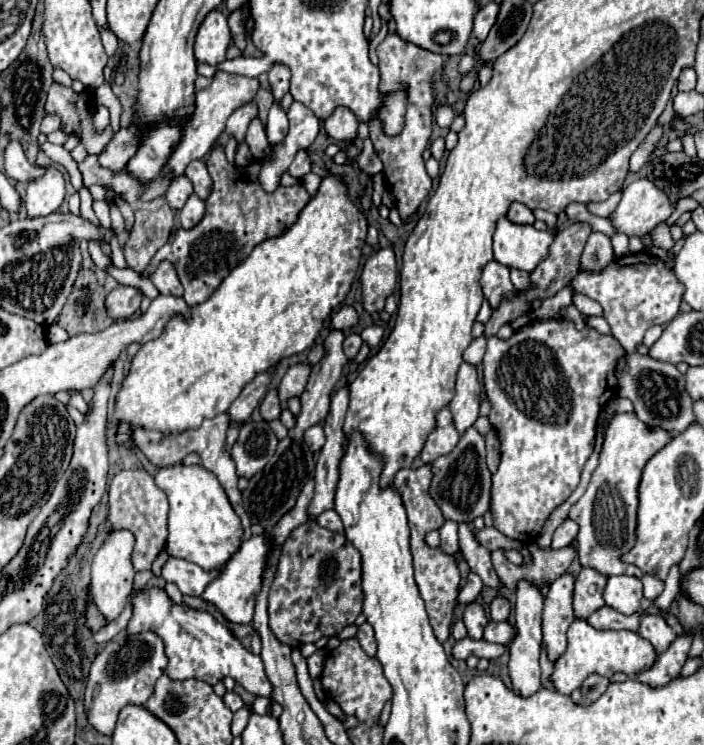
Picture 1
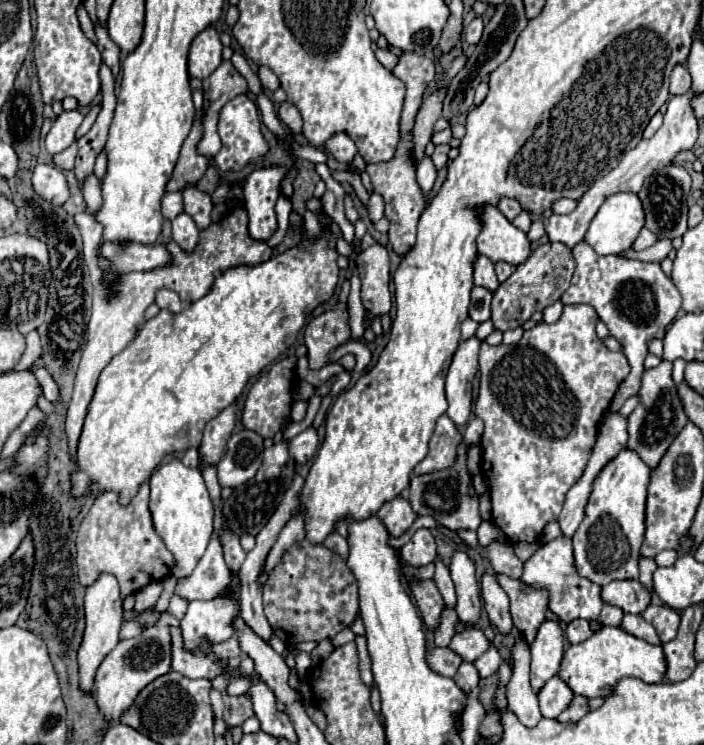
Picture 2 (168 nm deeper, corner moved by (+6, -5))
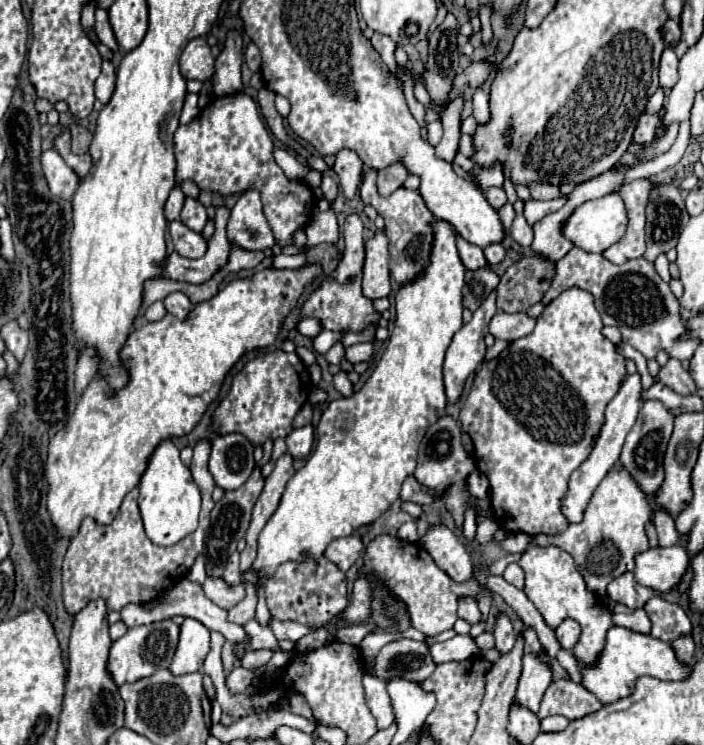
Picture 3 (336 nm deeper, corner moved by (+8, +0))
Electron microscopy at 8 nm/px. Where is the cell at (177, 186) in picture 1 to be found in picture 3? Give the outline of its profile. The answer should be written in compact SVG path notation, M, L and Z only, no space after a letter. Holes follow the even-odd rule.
M174 187L174 189L170 191L170 197L168 197L166 207L164 207L164 211L166 211L166 219L168 219L168 221L176 221L176 219L180 217L184 199L186 199L186 197L184 197L184 193L182 193L180 187Z

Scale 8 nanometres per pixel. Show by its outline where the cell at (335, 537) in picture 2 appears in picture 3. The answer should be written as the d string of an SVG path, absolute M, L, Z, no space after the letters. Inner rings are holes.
M350 535L350 537L344 537L344 539L332 541L332 543L328 545L324 557L330 559L340 571L346 573L346 571L356 563L356 559L360 557L362 549L364 549L364 545L362 545L360 537Z

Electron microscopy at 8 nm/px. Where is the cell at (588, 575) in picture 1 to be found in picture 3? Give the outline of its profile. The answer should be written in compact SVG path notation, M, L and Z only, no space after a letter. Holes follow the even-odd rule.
M530 545L526 553L520 559L520 567L526 573L526 597L534 603L534 607L540 611L544 621L555 629L564 619L574 619L582 627L582 635L578 643L574 645L572 653L574 657L584 665L596 665L604 643L606 643L606 631L612 627L612 615L610 611L604 611L596 595L592 595L586 589L586 583L582 575L576 571L574 559L560 551L560 547L536 547Z

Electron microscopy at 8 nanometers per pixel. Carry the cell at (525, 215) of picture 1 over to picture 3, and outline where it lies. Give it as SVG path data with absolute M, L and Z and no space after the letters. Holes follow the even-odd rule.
M490 187L490 189L484 191L484 195L494 209L500 209L506 203L506 193L504 193L502 187Z

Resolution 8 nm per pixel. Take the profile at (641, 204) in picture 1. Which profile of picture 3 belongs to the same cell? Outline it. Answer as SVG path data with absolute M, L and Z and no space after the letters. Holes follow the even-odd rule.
M610 193L576 207L562 225L562 235L586 253L604 253L604 249L608 249L612 243L616 243L616 239L620 239L620 235L624 235L626 223L628 215L624 211L624 201L618 193Z

